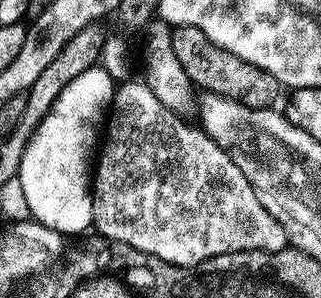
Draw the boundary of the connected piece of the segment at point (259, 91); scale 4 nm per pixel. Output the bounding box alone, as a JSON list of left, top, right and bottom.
[171,26,281,109]

